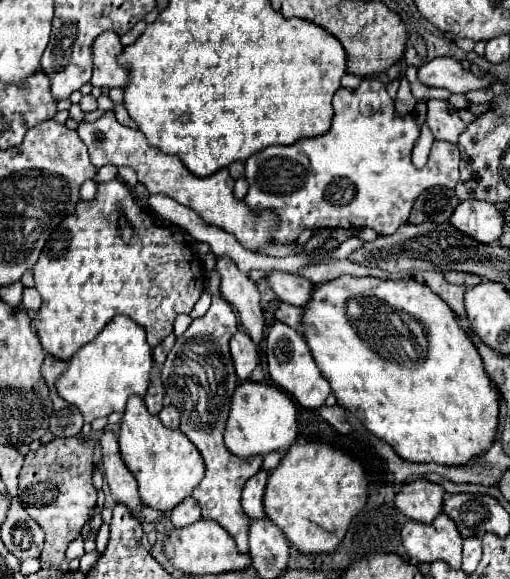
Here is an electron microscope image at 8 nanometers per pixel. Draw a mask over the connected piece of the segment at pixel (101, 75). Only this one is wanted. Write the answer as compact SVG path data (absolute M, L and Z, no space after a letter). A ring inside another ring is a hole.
M105 31L95 39L93 45L93 77L91 85L99 87L123 87L127 83L125 69L117 63L117 55L121 53L123 45L115 31Z

